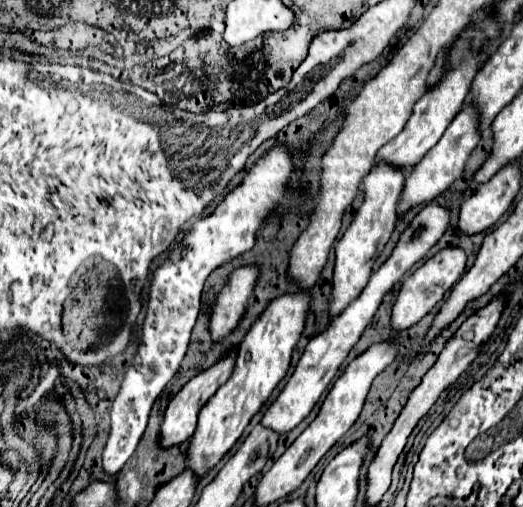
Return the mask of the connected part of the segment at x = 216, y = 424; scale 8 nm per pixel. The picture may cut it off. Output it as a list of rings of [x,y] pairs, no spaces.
[[[284,294],[268,304],[264,314],[256,320],[252,330],[240,344],[232,376],[218,388],[218,392],[200,410],[198,428],[188,442],[186,470],[190,470],[198,480],[204,478],[238,442],[244,428],[252,416],[262,408],[278,382],[286,376],[290,366],[292,348],[296,346],[302,330],[306,312],[310,306],[310,296],[306,294]]]

